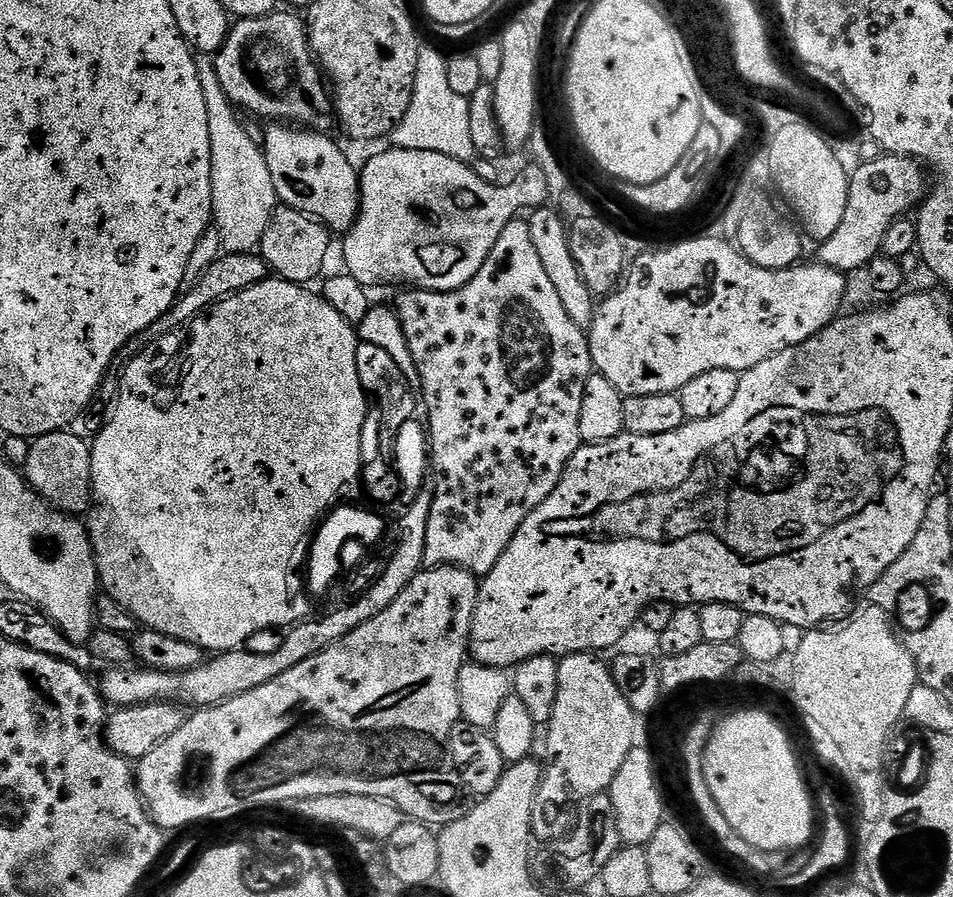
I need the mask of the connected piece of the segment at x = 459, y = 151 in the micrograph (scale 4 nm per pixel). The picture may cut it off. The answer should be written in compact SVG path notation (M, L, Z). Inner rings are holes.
M421 46L418 50L418 74L414 78L414 94L410 98L410 110L398 122L390 137L391 147L402 150L434 150L434 154L446 154L471 162L477 159L474 141L470 135L470 106L468 97L457 94L450 87L446 75L448 61L445 53L436 48Z

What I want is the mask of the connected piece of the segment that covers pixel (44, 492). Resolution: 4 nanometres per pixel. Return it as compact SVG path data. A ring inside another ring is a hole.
M75 431L51 432L45 436L35 437L28 449L26 462L22 465L22 475L27 481L28 487L41 499L47 501L53 509L67 514L89 511L92 498L92 450L89 441L78 438Z

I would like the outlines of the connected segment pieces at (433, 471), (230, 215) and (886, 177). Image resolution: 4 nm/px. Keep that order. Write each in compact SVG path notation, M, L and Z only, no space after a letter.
M517 218L511 220L502 230L502 238L494 242L494 250L490 250L490 258L482 262L482 270L453 292L421 292L419 290L404 290L394 303L394 311L401 322L402 332L409 344L410 354L413 355L414 366L417 367L418 392L422 397L422 404L428 407L428 420L426 419L428 447L430 449L430 476L436 479L436 488L431 489L432 505L430 518L426 522L426 554L424 555L424 568L442 568L449 564L455 568L465 568L477 578L483 578L494 570L498 558L510 546L514 534L518 534L518 526L526 522L526 518L550 494L554 494L554 486L562 478L570 458L574 458L576 451L582 446L578 418L582 418L582 394L586 394L586 382L593 376L592 355L588 345L585 329L579 328L566 314L562 307L562 298L558 298L550 277L542 267L538 258L538 249L530 239L530 226L527 219Z
M205 69L200 80L202 98L206 98L206 118L210 126L214 232L216 228L225 253L255 253L262 242L262 234L266 234L266 226L270 226L270 218L278 207L274 178L270 178L270 166L266 166L263 147L254 145L251 141L245 121L240 121L241 113L237 105L232 103L226 90L222 90L222 82L218 82L215 69Z
M880 154L877 160L870 159L861 164L848 182L848 201L846 214L842 214L842 222L838 230L830 234L819 245L819 263L845 274L867 269L873 259L878 256L882 246L882 238L886 230L895 220L907 217L908 212L917 207L926 195L924 176L921 165L915 159L906 156Z

